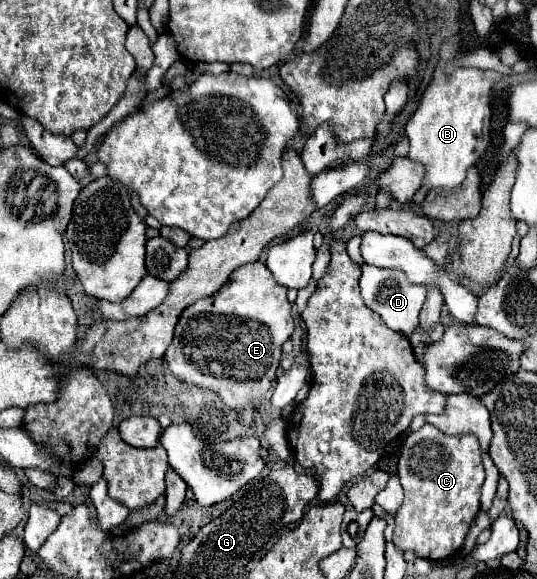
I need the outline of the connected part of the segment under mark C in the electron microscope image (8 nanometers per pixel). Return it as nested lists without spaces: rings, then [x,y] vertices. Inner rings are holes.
[[[425,424],[421,430],[411,432],[401,458],[399,458],[399,478],[405,490],[405,502],[395,514],[395,534],[393,544],[399,550],[413,550],[421,558],[443,560],[455,552],[459,552],[475,514],[479,512],[479,496],[485,480],[485,470],[481,462],[481,448],[473,434],[461,436],[445,436],[435,426]]]

